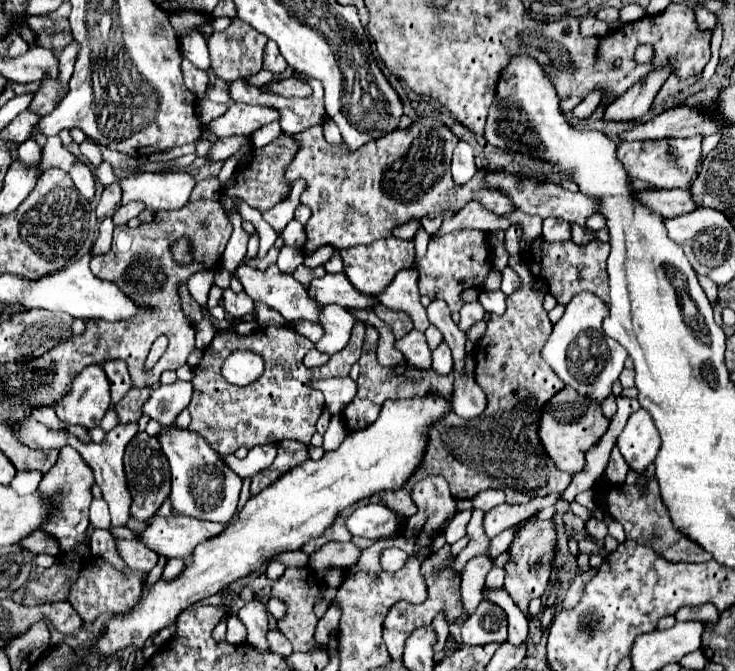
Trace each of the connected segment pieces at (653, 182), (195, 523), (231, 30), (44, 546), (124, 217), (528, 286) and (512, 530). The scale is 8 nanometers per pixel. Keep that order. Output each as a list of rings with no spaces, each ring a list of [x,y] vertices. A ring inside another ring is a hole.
[[[704,136],[622,142],[618,146],[618,160],[622,160],[622,166],[632,178],[640,178],[654,188],[690,188],[702,162],[702,140]]]
[[[152,516],[150,526],[138,534],[142,536],[144,544],[150,550],[164,554],[166,558],[190,560],[194,548],[202,540],[210,540],[222,534],[226,526],[228,524],[202,522],[190,516],[172,516],[172,518]]]
[[[234,18],[232,24],[218,32],[212,34],[208,38],[208,50],[210,50],[210,60],[212,60],[212,70],[214,74],[218,74],[224,82],[234,82],[234,78],[246,78],[250,74],[260,72],[262,68],[262,54],[264,54],[264,46],[268,42],[267,36],[262,36],[258,30],[250,28],[246,22]]]
[[[38,530],[38,532],[32,532],[26,540],[22,540],[22,546],[28,548],[30,552],[34,554],[50,554],[50,556],[58,556],[60,554],[60,544],[58,540],[54,540],[48,532],[44,530]]]
[[[130,202],[130,204],[122,206],[122,208],[118,208],[116,214],[114,214],[114,224],[116,224],[116,226],[118,226],[118,224],[126,224],[128,220],[140,216],[140,212],[144,212],[144,208],[146,208],[144,202]]]
[[[510,256],[508,264],[522,278],[522,288],[506,298],[506,312],[502,316],[490,316],[486,334],[474,348],[474,380],[484,390],[488,406],[474,420],[462,420],[450,412],[430,430],[426,456],[420,468],[398,490],[398,514],[402,516],[412,516],[416,512],[410,488],[414,488],[422,476],[444,476],[456,500],[474,498],[480,490],[500,488],[504,490],[508,504],[524,504],[536,496],[554,492],[560,494],[570,484],[570,474],[566,476],[554,468],[538,440],[540,410],[554,392],[564,386],[540,358],[540,350],[552,332],[552,322],[542,306],[544,296],[532,290],[536,278],[530,274],[522,256]]]
[[[516,524],[516,526],[512,526],[500,532],[500,534],[490,542],[490,558],[492,558],[492,560],[494,560],[498,554],[502,554],[502,552],[506,552],[506,550],[510,548],[510,544],[514,542],[518,530],[520,530],[520,526]]]

